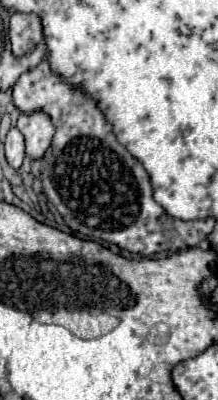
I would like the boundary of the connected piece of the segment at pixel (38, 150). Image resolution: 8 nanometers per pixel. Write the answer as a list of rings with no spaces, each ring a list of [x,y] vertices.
[[[35,110],[31,112],[31,116],[21,114],[17,120],[17,128],[25,136],[27,156],[31,158],[41,158],[55,136],[55,126],[51,122],[51,116],[43,110]]]

